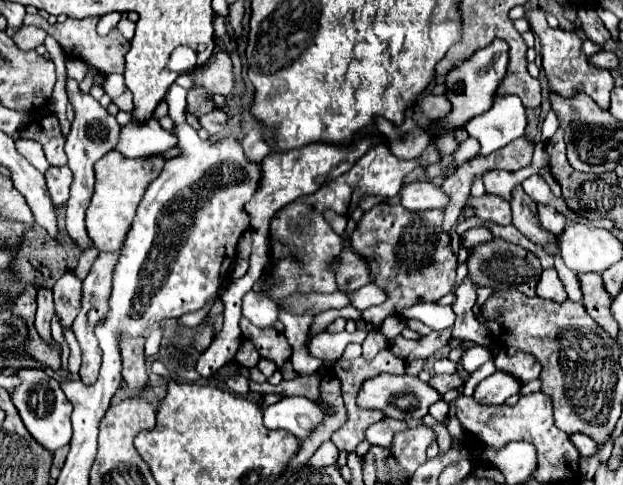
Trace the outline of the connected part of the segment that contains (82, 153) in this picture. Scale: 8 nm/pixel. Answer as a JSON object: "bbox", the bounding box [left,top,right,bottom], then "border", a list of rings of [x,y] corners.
{"bbox":[64,78,120,250],"border":[[[68,78],[66,88],[68,88],[68,98],[76,112],[76,118],[72,122],[72,128],[66,138],[66,146],[64,146],[66,156],[68,156],[68,168],[74,172],[74,182],[70,186],[70,198],[66,202],[66,232],[70,234],[70,238],[74,240],[74,244],[80,250],[88,250],[88,248],[94,248],[94,244],[84,226],[84,212],[86,212],[86,208],[92,200],[92,192],[94,192],[94,162],[100,160],[108,150],[112,150],[118,144],[120,124],[90,94],[82,94],[76,80]]]}

